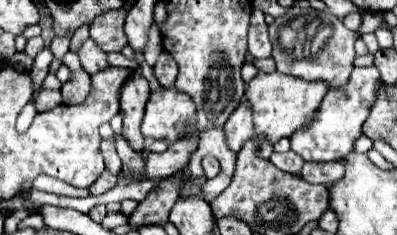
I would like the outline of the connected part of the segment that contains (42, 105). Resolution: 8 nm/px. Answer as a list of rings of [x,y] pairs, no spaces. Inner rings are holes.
[[[42,90],[42,92],[36,96],[36,102],[34,102],[34,106],[36,106],[38,112],[46,112],[46,110],[58,106],[58,104],[62,104],[62,94],[60,94],[60,90]]]

